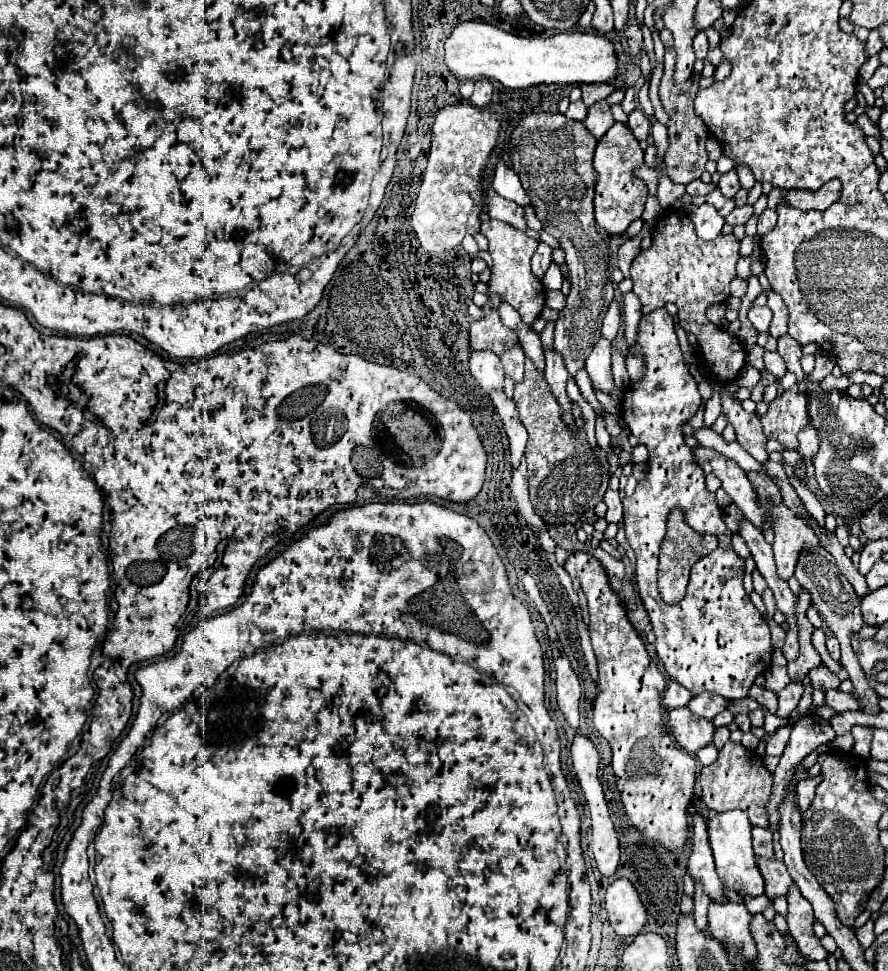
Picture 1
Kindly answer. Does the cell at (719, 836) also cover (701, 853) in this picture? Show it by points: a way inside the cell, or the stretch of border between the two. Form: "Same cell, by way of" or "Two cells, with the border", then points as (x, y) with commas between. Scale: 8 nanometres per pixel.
Two cells, with the border (707, 818), (707, 830), (710, 845), (713, 851), (716, 873), (718, 874), (718, 877), (720, 878), (720, 881), (722, 881), (723, 885)

